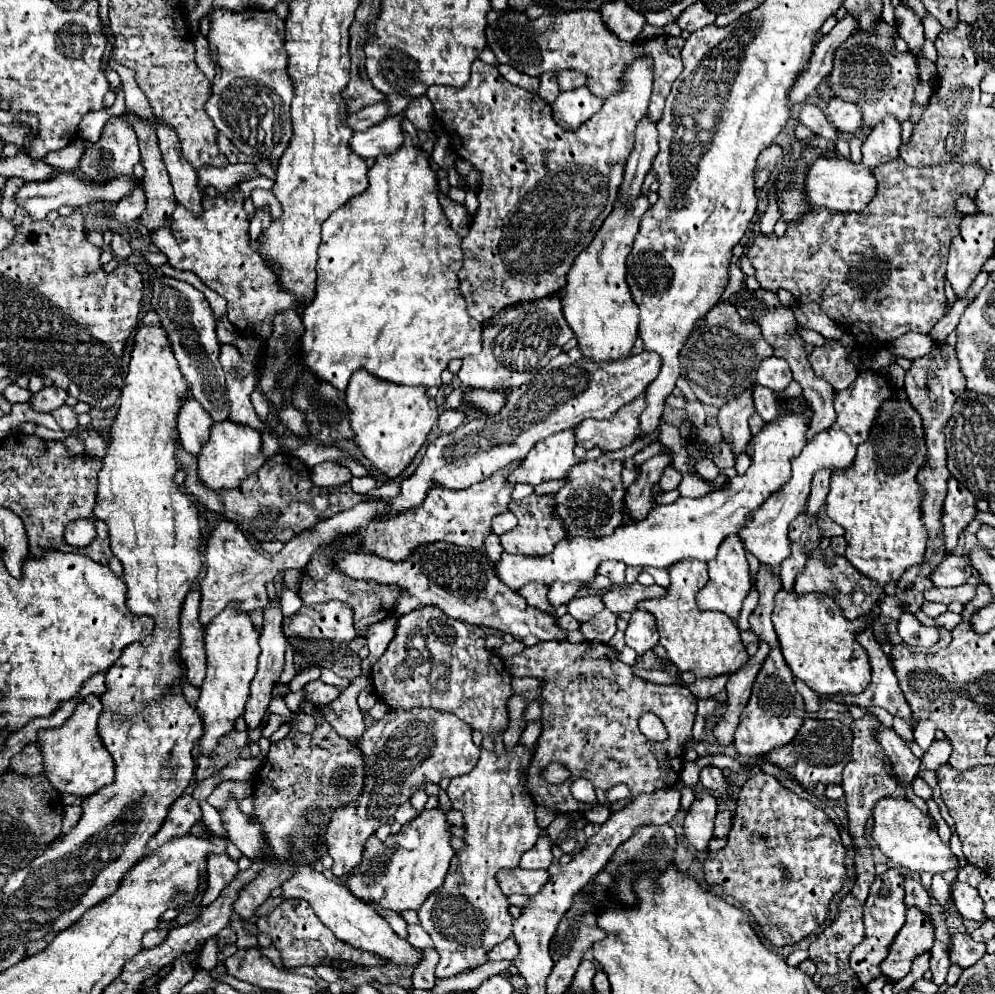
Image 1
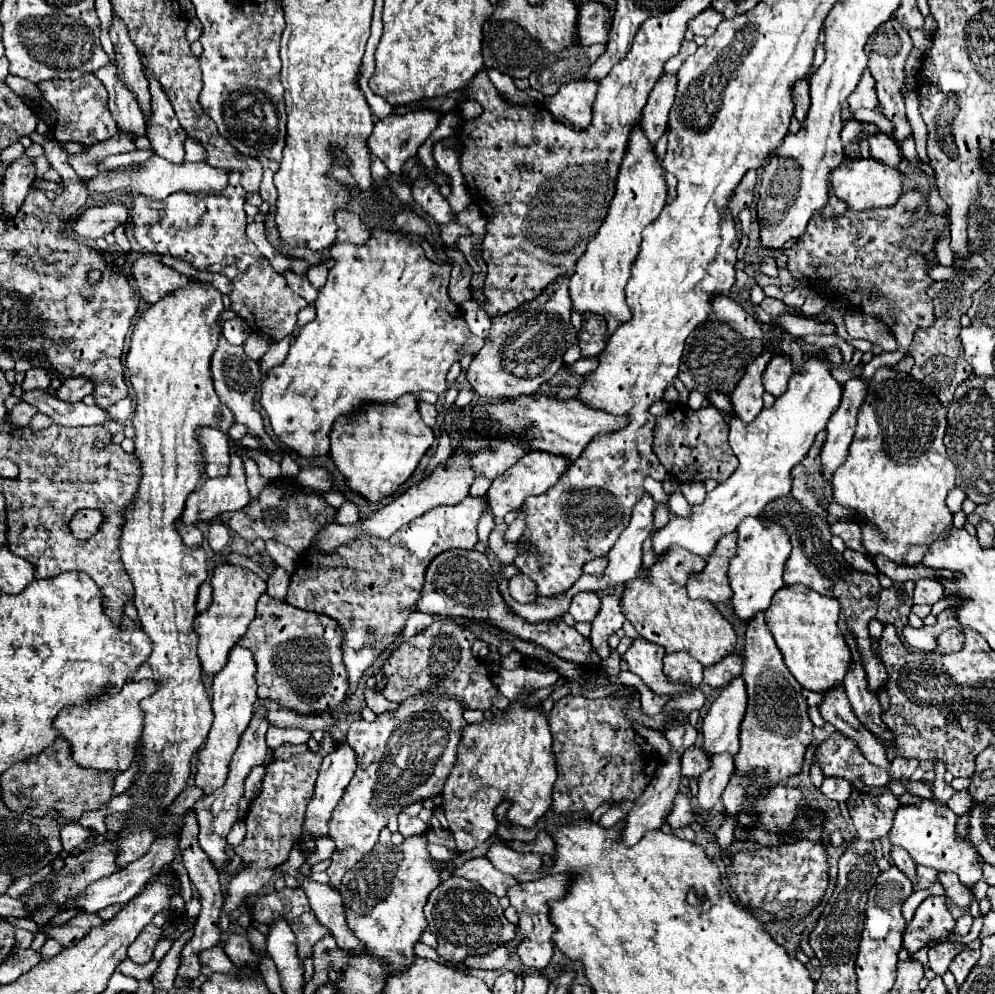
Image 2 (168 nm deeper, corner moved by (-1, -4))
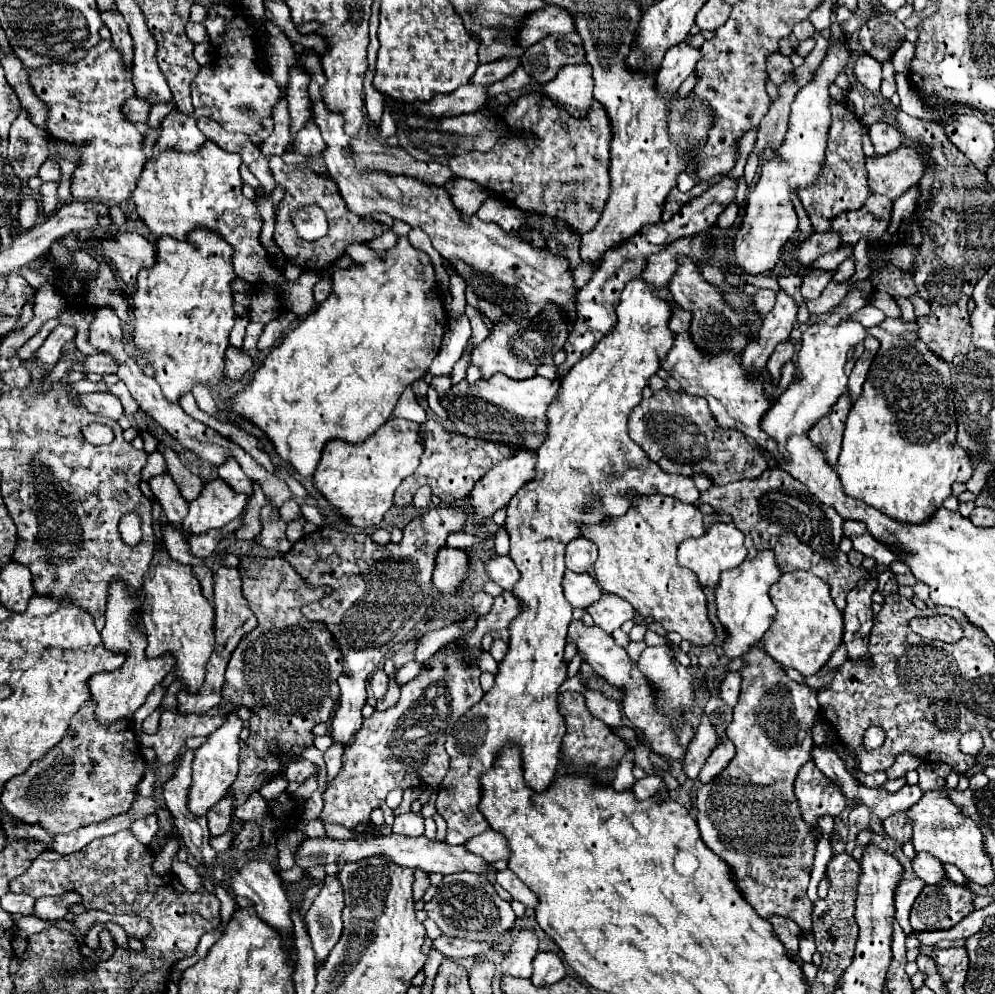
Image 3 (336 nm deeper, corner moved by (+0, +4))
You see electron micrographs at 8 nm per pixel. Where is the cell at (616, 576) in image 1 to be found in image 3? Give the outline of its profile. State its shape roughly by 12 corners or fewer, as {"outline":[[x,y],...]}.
{"outline":[[575,539],[567,547],[567,569],[587,573],[597,559],[597,545]]}

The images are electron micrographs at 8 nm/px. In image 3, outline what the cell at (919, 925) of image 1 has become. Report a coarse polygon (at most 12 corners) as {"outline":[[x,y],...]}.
{"outline":[[953,881],[925,885],[913,931],[949,929],[973,911],[973,893]]}

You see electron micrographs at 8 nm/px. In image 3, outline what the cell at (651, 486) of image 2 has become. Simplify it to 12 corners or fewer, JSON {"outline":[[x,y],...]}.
{"outline":[[777,465],[701,493],[733,515],[749,555],[829,583],[837,609],[861,579],[841,515]]}

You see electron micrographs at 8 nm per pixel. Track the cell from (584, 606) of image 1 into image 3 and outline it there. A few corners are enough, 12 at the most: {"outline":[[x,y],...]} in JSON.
{"outline":[[565,571],[565,599],[587,609],[603,595],[589,573]]}

